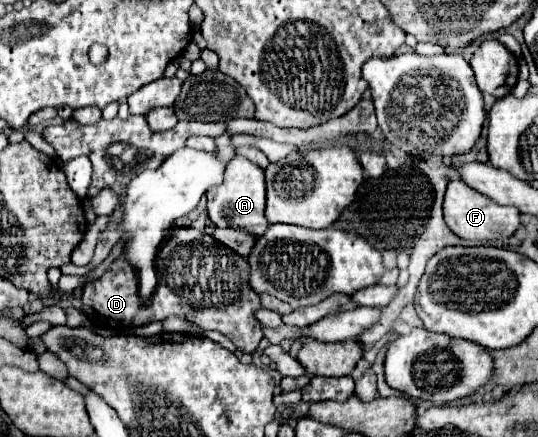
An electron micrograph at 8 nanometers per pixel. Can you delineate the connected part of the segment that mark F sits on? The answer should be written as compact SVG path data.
M451 180L445 192L443 202L443 214L447 226L459 236L467 240L505 240L515 234L515 230L521 226L521 214L513 206L501 206L493 202L491 198L479 194L477 190L469 188L461 180Z

